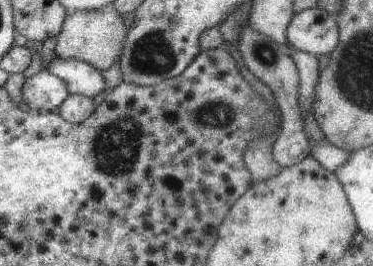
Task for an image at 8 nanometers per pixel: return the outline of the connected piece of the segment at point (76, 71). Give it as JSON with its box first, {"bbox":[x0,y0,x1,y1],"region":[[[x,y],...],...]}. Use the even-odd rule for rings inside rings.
{"bbox":[45,56,108,98],"region":[[[55,56],[45,68],[64,80],[69,95],[81,94],[87,98],[95,98],[97,94],[108,91],[101,71],[83,60],[61,60]]]}

